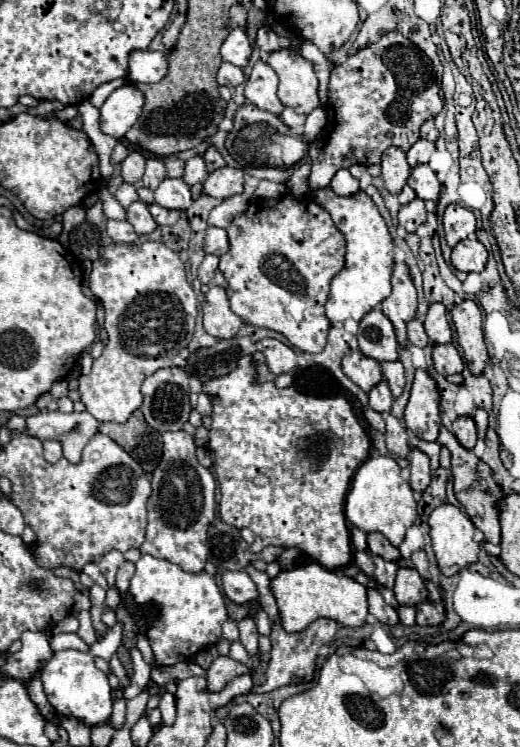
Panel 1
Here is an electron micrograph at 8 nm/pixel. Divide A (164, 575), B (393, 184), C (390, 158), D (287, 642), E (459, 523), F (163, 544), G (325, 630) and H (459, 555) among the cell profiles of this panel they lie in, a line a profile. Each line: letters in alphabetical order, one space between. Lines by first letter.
A
B C
D G
E H
F

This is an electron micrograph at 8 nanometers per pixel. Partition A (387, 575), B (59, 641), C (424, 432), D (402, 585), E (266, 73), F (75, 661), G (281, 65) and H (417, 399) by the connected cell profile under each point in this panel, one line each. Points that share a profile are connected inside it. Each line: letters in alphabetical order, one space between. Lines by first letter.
A
B
C H
D
E
F
G

